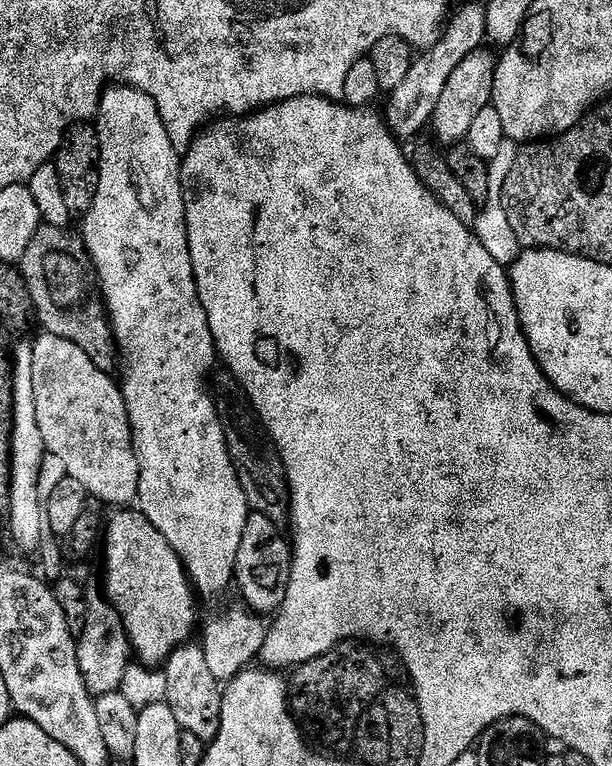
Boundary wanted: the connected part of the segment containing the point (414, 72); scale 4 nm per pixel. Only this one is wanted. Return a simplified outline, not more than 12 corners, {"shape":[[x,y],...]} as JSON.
{"shape":[[485,5],[451,13],[387,97],[401,142],[431,125],[450,74],[485,47]]}

